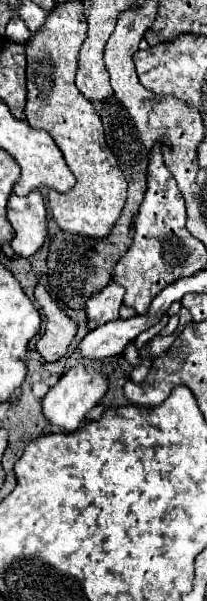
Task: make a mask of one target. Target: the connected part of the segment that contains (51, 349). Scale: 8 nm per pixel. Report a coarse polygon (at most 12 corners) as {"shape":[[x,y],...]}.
{"shape":[[37,284],[35,300],[45,314],[37,352],[45,362],[65,356],[77,334],[71,320]]}

